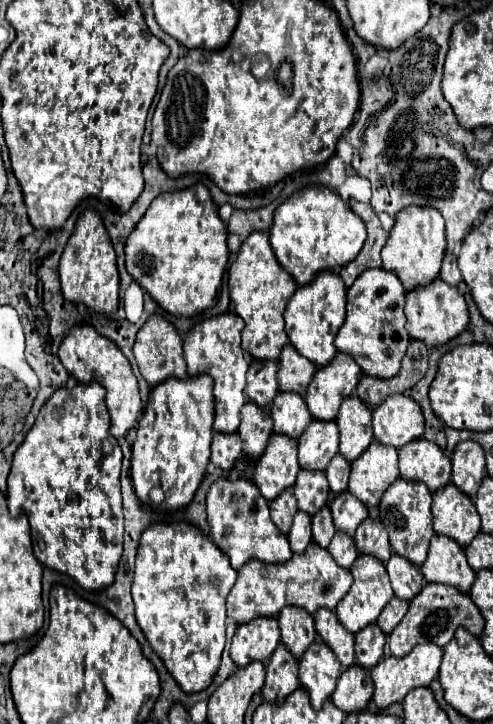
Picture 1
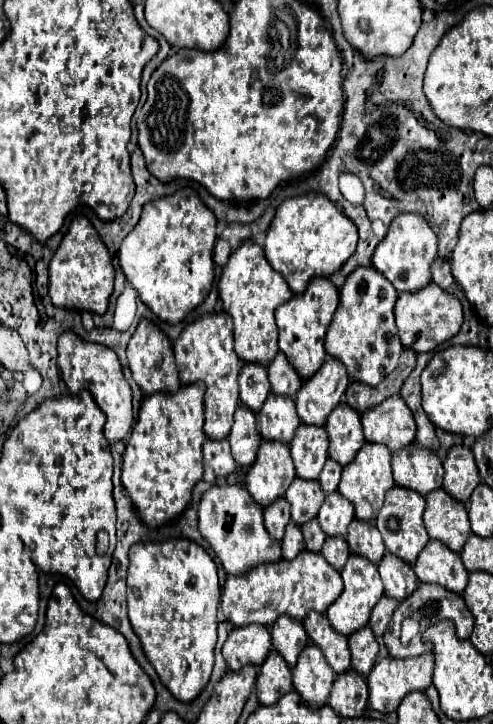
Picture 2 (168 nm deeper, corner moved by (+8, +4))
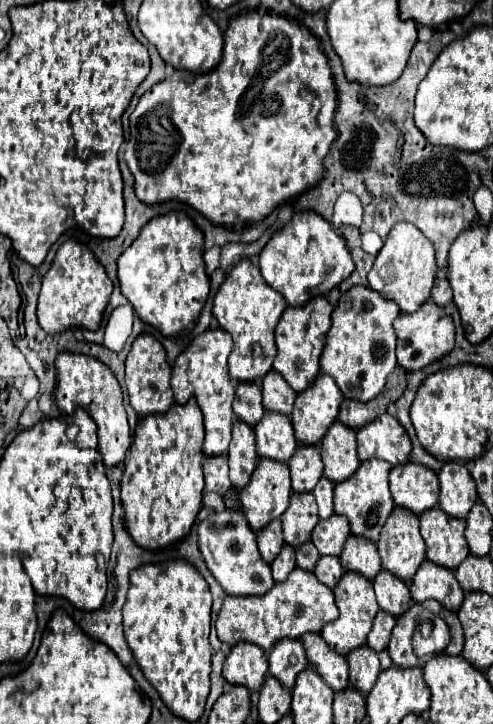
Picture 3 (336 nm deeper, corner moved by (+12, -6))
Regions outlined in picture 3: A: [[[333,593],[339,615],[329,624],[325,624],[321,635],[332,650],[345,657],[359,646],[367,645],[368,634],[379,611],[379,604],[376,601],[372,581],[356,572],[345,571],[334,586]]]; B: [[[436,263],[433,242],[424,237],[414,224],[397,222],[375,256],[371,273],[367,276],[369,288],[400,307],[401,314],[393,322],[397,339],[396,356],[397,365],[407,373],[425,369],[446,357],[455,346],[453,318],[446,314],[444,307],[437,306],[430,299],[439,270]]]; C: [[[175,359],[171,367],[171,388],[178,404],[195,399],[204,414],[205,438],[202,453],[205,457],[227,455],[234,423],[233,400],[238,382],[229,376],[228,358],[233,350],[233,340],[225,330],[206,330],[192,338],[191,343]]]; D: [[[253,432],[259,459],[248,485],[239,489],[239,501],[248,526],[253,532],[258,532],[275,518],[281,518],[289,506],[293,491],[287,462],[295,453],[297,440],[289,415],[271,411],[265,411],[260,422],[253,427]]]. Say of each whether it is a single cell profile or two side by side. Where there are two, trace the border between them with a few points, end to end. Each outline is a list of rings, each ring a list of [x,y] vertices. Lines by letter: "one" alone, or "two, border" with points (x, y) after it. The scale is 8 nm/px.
A: one
B: two, border (429, 299), (426, 299), (414, 311), (401, 312)
C: one
D: two, border (259, 458), (268, 457), (286, 463)

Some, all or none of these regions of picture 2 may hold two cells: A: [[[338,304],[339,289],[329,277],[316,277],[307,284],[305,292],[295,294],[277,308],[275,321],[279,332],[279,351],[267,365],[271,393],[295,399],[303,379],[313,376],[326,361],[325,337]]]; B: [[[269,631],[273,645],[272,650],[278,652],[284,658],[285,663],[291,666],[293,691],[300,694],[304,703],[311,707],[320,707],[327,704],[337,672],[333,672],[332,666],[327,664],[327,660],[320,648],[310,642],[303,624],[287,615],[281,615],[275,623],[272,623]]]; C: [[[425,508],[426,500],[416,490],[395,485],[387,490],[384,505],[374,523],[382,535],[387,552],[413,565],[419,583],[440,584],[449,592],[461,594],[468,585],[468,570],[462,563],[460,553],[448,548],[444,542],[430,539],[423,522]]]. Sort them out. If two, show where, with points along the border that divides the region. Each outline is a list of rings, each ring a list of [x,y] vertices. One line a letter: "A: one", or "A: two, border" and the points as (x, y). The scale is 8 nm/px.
A: two, border (279, 351), (283, 353), (295, 371), (303, 378)
B: two, border (310, 642), (298, 654), (298, 659), (291, 667)
C: two, border (429, 538), (419, 552), (412, 564)

